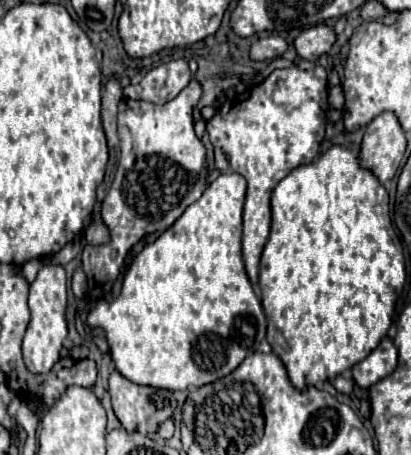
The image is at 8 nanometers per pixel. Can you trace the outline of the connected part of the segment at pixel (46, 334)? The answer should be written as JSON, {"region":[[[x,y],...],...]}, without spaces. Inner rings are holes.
{"region":[[[44,265],[36,279],[30,283],[30,295],[28,295],[28,307],[30,307],[30,323],[24,335],[22,353],[24,363],[34,373],[46,373],[52,369],[52,365],[60,359],[60,349],[64,347],[64,339],[68,335],[68,321],[64,317],[66,313],[66,271],[62,265]]]}

